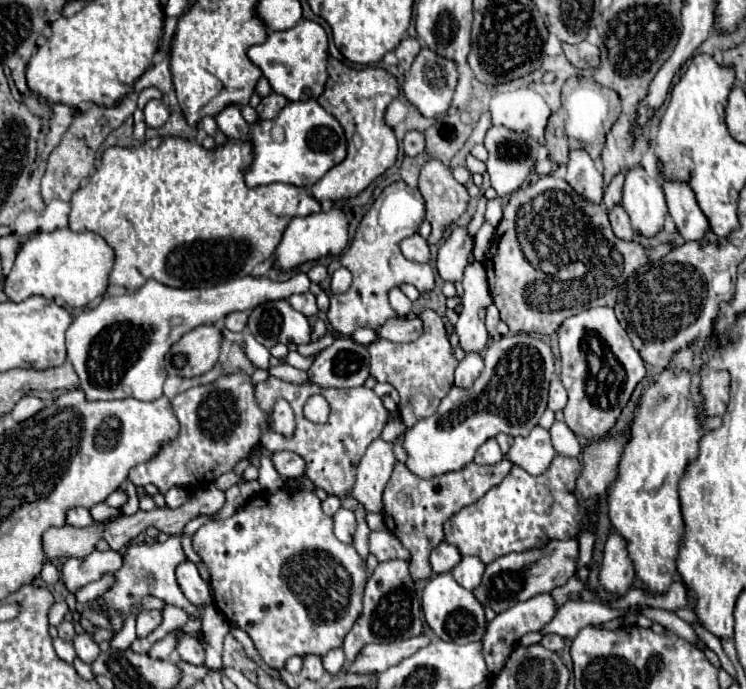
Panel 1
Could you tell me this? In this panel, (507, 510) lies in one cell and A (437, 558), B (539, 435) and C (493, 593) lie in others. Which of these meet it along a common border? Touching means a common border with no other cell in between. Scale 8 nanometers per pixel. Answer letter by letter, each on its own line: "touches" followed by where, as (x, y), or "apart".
A: touches (454, 546)
B: touches (537, 474)
C: touches (531, 549)

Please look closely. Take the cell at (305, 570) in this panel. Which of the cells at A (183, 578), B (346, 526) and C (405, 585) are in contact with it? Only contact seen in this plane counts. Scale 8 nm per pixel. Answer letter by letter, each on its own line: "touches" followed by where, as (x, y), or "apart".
A: touches (212, 592)
B: touches (335, 534)
C: touches (358, 615)

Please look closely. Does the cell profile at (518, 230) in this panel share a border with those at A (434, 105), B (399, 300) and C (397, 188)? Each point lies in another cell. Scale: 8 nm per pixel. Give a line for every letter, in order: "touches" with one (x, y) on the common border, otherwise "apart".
A: apart
B: apart
C: apart

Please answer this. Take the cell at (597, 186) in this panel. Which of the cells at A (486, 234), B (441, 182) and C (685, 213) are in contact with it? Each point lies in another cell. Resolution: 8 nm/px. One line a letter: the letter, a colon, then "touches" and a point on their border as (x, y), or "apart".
A: apart
B: apart
C: apart

